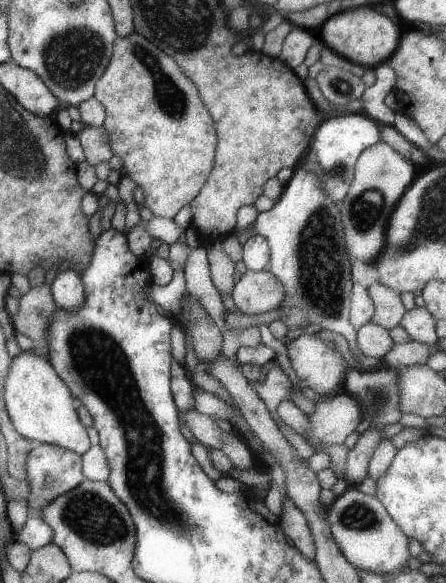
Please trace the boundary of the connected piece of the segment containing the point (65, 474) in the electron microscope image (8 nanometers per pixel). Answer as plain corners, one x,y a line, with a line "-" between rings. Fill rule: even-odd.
38,443
26,458
26,471
31,488
31,494
27,498
28,507
31,514
39,515
42,508
51,503
54,498
68,493
84,481
83,456
65,447

